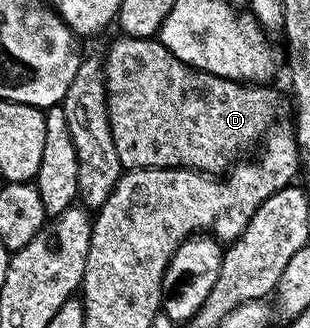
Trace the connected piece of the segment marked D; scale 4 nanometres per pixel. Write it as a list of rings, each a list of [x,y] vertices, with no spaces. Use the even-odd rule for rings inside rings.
[[[120,35],[117,38],[117,41],[108,49],[108,58],[106,56],[103,58],[102,72],[108,83],[108,118],[110,119],[110,131],[114,135],[114,147],[118,151],[118,159],[125,170],[197,169],[200,173],[220,175],[241,156],[241,154],[239,155],[240,149],[248,149],[252,144],[255,146],[263,138],[264,134],[273,128],[275,121],[272,120],[279,115],[284,101],[274,90],[268,89],[272,87],[257,87],[252,83],[241,83],[239,81],[231,81],[228,77],[210,75],[209,73],[205,73],[203,69],[192,69],[186,63],[179,61],[159,39],[130,37],[127,35]]]

